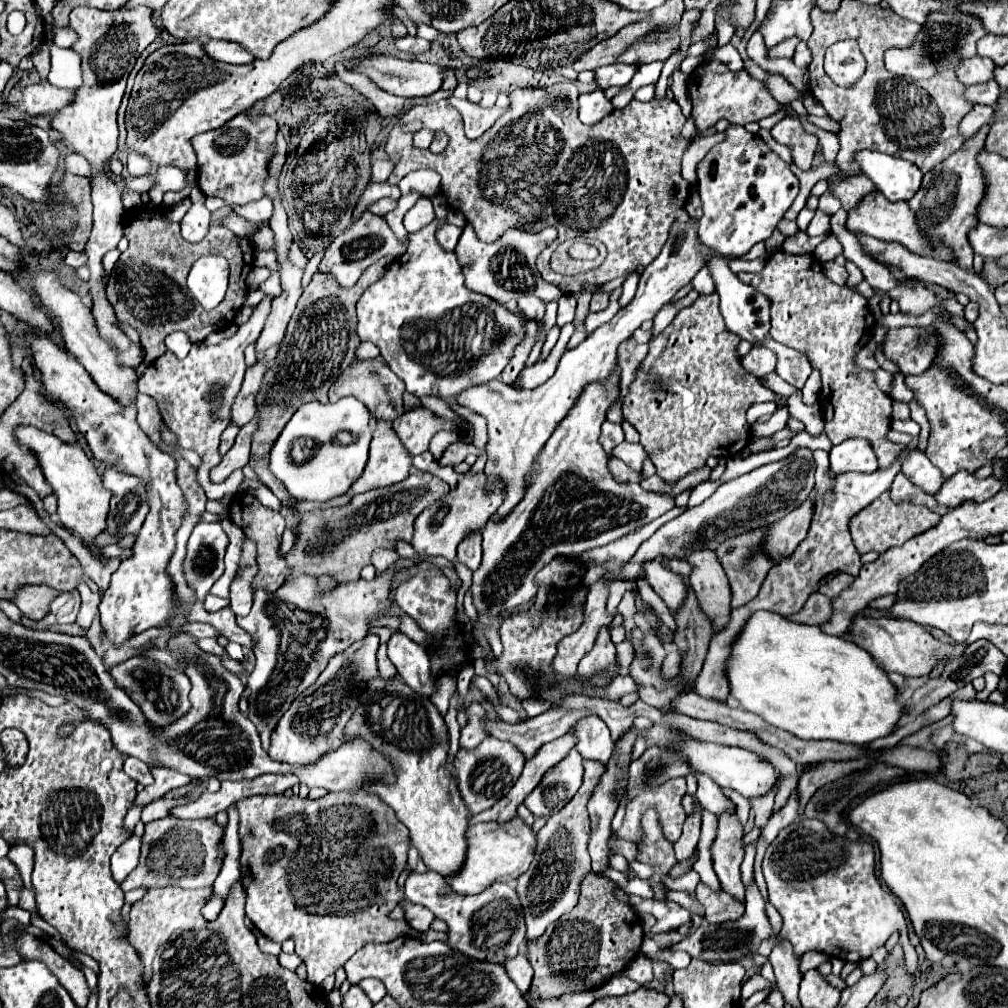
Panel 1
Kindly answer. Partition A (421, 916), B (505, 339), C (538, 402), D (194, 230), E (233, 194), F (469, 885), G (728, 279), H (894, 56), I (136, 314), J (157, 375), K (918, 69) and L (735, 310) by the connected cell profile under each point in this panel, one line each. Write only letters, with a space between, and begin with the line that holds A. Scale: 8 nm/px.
A
B
C
D
E
F
G L
H K
I
J

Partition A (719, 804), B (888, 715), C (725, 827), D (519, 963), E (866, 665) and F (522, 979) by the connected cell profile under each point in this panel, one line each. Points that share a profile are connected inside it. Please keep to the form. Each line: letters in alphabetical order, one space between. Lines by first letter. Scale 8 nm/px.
A
B E
C
D F

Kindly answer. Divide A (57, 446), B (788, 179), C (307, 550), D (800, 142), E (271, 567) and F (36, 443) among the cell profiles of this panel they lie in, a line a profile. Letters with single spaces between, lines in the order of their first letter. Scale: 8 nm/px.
A F
B
C
D
E

